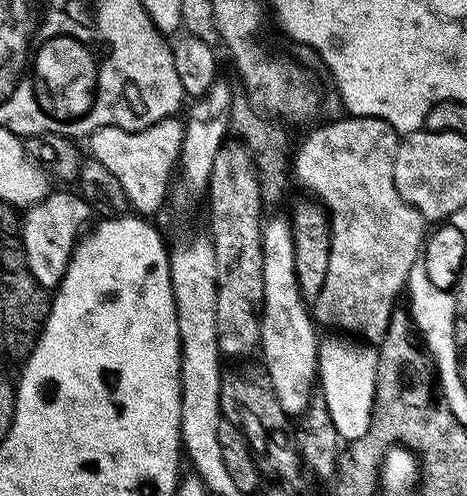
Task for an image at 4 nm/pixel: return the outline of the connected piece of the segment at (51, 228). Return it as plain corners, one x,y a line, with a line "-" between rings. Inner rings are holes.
51,191
39,203
31,205
21,217
20,231
22,230
22,246
27,262
25,265
41,288
54,290
60,284
83,233
82,228
90,218
89,201
73,192

